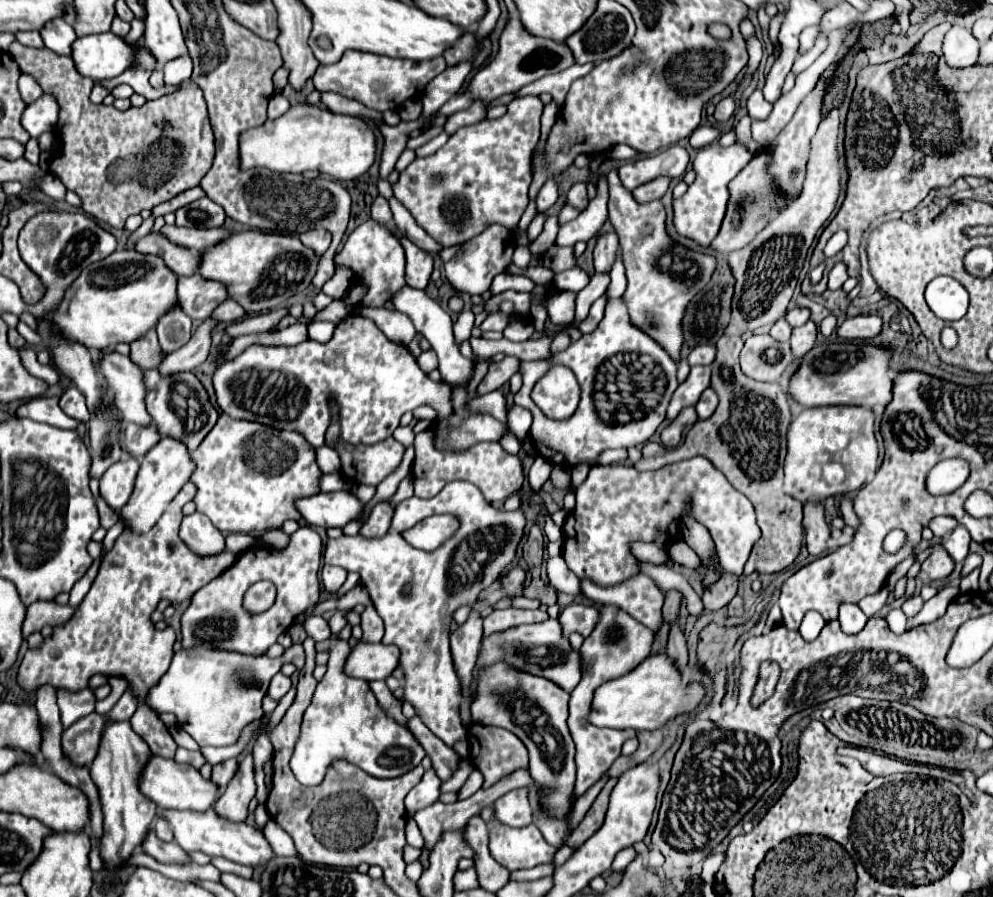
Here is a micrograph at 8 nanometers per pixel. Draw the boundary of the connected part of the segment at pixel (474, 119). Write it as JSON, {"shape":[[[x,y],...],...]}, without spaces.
{"shape":[[[480,100],[475,101],[468,109],[448,116],[444,131],[451,135],[459,128],[476,124],[486,118],[487,109]]]}

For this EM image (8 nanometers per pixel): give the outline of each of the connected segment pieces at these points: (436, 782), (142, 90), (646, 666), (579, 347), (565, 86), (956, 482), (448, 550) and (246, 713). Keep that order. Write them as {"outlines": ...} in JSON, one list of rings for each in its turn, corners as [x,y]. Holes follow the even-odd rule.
{"outlines":[[[[433,769],[425,771],[421,783],[415,785],[405,797],[407,813],[411,815],[413,811],[419,811],[419,807],[427,807],[435,803],[439,799],[439,787],[441,787],[441,779],[435,775],[435,771]]],[[[131,65],[127,67],[119,77],[113,77],[113,79],[105,79],[105,81],[97,81],[101,87],[105,87],[107,91],[111,91],[113,87],[121,85],[121,83],[127,83],[135,89],[135,93],[143,95],[145,99],[157,99],[161,95],[169,95],[173,91],[177,91],[177,87],[161,87],[161,89],[155,89],[149,85],[149,77],[151,77],[151,71],[139,67],[139,65]]],[[[653,655],[641,661],[633,671],[609,679],[595,689],[591,701],[589,723],[595,727],[611,729],[635,729],[635,731],[655,731],[661,729],[673,717],[693,711],[703,697],[703,687],[699,683],[681,685],[681,673],[667,655]]],[[[613,299],[613,301],[609,301],[609,303],[607,303],[607,307],[605,307],[605,317],[601,319],[601,323],[599,323],[599,327],[597,327],[597,329],[595,329],[593,333],[589,333],[589,335],[583,335],[583,337],[581,337],[579,341],[575,341],[575,343],[571,343],[571,345],[569,345],[569,347],[567,347],[565,351],[561,351],[561,353],[557,353],[557,355],[555,355],[555,357],[553,357],[551,361],[521,361],[521,363],[519,363],[519,373],[521,373],[521,377],[523,377],[523,385],[521,385],[521,389],[517,391],[517,395],[515,395],[515,403],[517,403],[517,405],[521,405],[521,407],[525,407],[525,409],[529,409],[529,411],[531,411],[531,415],[533,415],[533,425],[531,425],[531,429],[529,429],[529,437],[533,439],[533,445],[535,445],[535,449],[537,449],[537,451],[541,453],[541,457],[545,457],[545,459],[547,459],[547,461],[551,461],[553,465],[569,465],[569,467],[575,467],[575,465],[579,465],[579,463],[587,463],[589,467],[593,467],[593,465],[597,465],[597,457],[599,457],[599,455],[601,455],[601,453],[603,453],[605,449],[619,449],[619,447],[623,447],[623,449],[629,449],[629,447],[637,447],[637,445],[645,445],[645,443],[647,443],[647,441],[651,439],[651,435],[653,435],[653,433],[657,431],[657,427],[659,427],[659,425],[663,423],[663,419],[665,419],[665,411],[667,411],[667,405],[669,405],[669,401],[671,401],[671,395],[673,395],[673,391],[675,391],[675,389],[677,389],[677,385],[679,385],[679,383],[677,383],[677,379],[675,379],[675,371],[677,371],[677,365],[673,363],[673,359],[669,359],[669,355],[665,355],[665,351],[663,351],[661,347],[657,347],[657,343],[653,343],[653,341],[651,341],[651,339],[649,339],[649,337],[647,337],[647,335],[645,335],[643,331],[637,331],[637,327],[633,327],[633,325],[629,323],[629,315],[625,315],[625,305],[621,303],[621,299]],[[639,355],[647,355],[649,359],[653,359],[653,365],[647,365],[647,369],[645,369],[645,367],[637,367],[637,363],[635,363],[635,361],[639,359]],[[551,363],[561,363],[561,365],[565,365],[565,367],[569,367],[569,369],[571,369],[571,371],[575,373],[575,377],[577,377],[577,381],[579,381],[579,385],[581,387],[581,395],[580,395],[580,401],[577,407],[577,411],[575,411],[575,415],[571,415],[571,417],[569,417],[567,421],[551,421],[551,419],[547,419],[547,417],[545,417],[543,413],[541,413],[541,409],[539,409],[539,407],[537,407],[537,405],[535,405],[535,403],[531,401],[531,397],[529,397],[529,393],[531,393],[531,389],[533,389],[533,385],[535,385],[535,381],[537,381],[537,377],[541,377],[541,375],[543,375],[543,373],[547,371],[547,367],[549,367]],[[615,393],[619,393],[619,399],[615,399],[615,401],[617,401],[619,405],[611,405],[611,403],[613,403],[613,401],[611,401],[611,395],[615,395]],[[647,393],[649,393],[649,395],[653,393],[653,407],[651,407],[651,409],[643,409],[643,415],[645,415],[645,417],[641,417],[641,419],[637,419],[637,417],[633,417],[633,415],[631,415],[631,413],[627,411],[627,403],[629,403],[629,401],[633,401],[633,405],[639,405],[639,403],[641,403],[641,399],[643,399],[643,397],[645,397]]],[[[585,63],[585,65],[573,65],[557,75],[547,75],[545,79],[539,79],[537,83],[531,83],[517,91],[516,97],[526,95],[541,95],[541,93],[549,93],[553,97],[553,101],[557,103],[559,109],[563,109],[563,103],[565,103],[565,97],[567,97],[567,91],[571,87],[571,83],[579,77],[585,77],[595,65],[593,63]]],[[[945,459],[933,467],[927,479],[927,491],[933,495],[953,493],[969,477],[969,465],[961,459]]],[[[453,481],[441,489],[439,495],[431,499],[419,499],[411,497],[401,501],[395,507],[395,515],[389,527],[389,533],[379,539],[365,539],[361,535],[355,537],[339,537],[339,539],[329,539],[325,547],[325,563],[327,565],[339,565],[347,571],[355,571],[361,575],[361,583],[369,589],[371,601],[379,613],[379,617],[385,623],[385,635],[383,643],[385,645],[397,645],[399,647],[399,667],[403,669],[405,681],[403,681],[403,691],[405,691],[405,701],[413,703],[417,715],[421,721],[437,735],[447,747],[453,747],[457,741],[463,741],[467,737],[467,729],[461,725],[461,719],[457,715],[457,675],[453,671],[453,659],[449,651],[449,625],[453,621],[453,613],[461,605],[473,607],[477,601],[477,595],[485,591],[491,583],[495,583],[515,561],[517,555],[517,545],[523,537],[525,529],[525,513],[521,509],[517,511],[505,511],[497,509],[491,503],[485,501],[481,491],[471,485],[469,481]],[[431,515],[453,515],[459,519],[459,529],[435,551],[425,553],[421,549],[413,549],[401,533],[405,529],[411,529],[415,523],[421,519],[427,519]],[[405,583],[413,583],[413,595],[405,597],[401,595],[401,587]]],[[[203,645],[183,647],[175,653],[169,671],[149,689],[145,701],[155,713],[173,713],[177,723],[201,747],[233,745],[249,723],[263,717],[261,701],[267,695],[271,677],[279,673],[285,663],[293,663],[297,669],[301,669],[305,663],[303,647],[293,645],[277,659],[269,659],[265,655],[253,657]]]]}

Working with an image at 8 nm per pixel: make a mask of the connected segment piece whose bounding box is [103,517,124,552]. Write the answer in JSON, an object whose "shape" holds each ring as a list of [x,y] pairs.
{"shape":[[[120,517],[120,520],[117,521],[115,526],[111,527],[107,531],[107,534],[103,539],[103,547],[104,547],[105,551],[108,552],[112,549],[116,539],[123,532],[123,530],[124,530],[124,525],[123,525],[123,521],[121,521],[121,517]]]}

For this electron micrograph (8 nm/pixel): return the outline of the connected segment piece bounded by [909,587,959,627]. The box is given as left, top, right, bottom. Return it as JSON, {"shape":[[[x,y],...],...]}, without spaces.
{"shape":[[[943,587],[935,597],[931,597],[931,599],[923,605],[923,609],[919,611],[919,615],[913,617],[913,619],[909,621],[909,625],[915,627],[915,625],[921,625],[921,623],[929,623],[929,621],[939,619],[939,617],[947,611],[947,605],[949,605],[949,603],[953,601],[953,597],[957,597],[957,595],[959,595],[959,587]]]}

